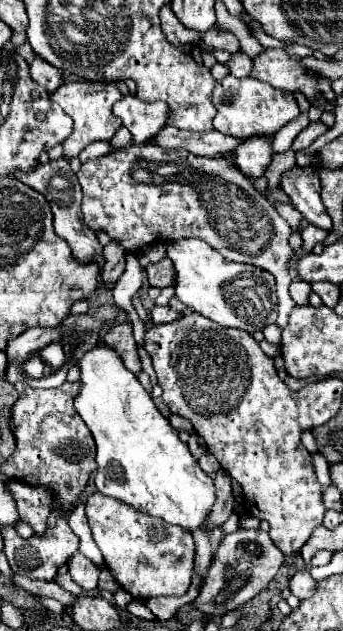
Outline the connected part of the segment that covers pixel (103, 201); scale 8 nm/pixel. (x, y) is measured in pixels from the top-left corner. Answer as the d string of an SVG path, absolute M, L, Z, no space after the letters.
M129 145L109 155L83 163L81 169L77 171L77 181L83 189L85 223L97 233L101 231L109 233L109 237L121 243L125 251L137 253L139 249L143 249L145 245L153 245L155 241L163 243L185 237L197 237L207 241L229 261L249 263L269 271L277 281L277 325L281 329L285 327L287 315L295 307L295 301L289 294L289 283L291 283L289 265L291 259L295 257L295 251L289 247L289 237L293 229L235 165L229 165L229 161L225 159L199 157L183 149L167 151L157 145Z

